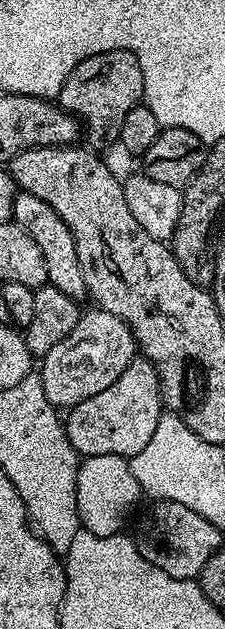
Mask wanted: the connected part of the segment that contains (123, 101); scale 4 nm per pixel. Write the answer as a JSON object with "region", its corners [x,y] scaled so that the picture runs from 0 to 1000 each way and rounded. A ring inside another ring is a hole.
{"region":[[[502,78],[444,87],[409,87],[351,100],[298,119],[284,138],[249,161],[293,178],[329,181],[373,200],[373,211],[418,224],[520,219],[524,203],[551,196],[551,183],[631,159],[640,119],[604,87],[573,78]]]}

